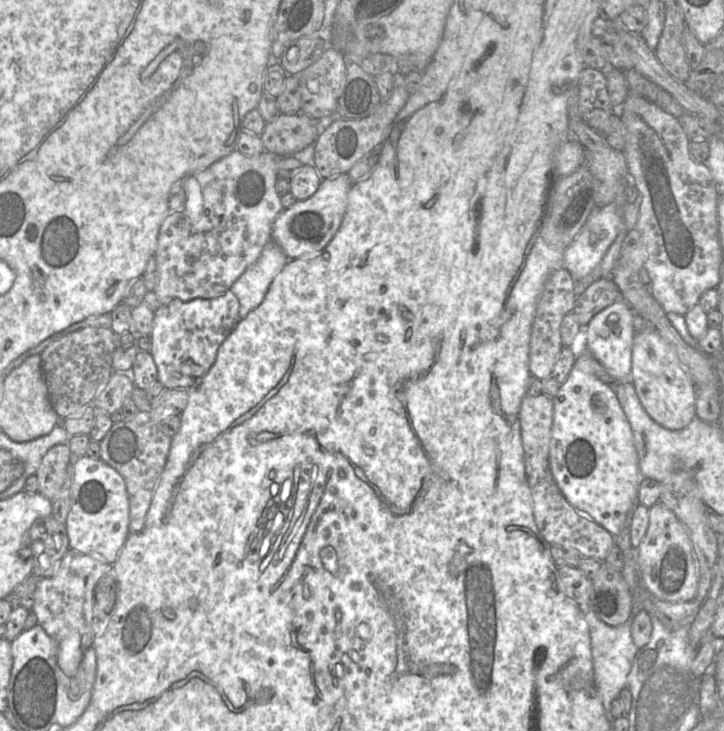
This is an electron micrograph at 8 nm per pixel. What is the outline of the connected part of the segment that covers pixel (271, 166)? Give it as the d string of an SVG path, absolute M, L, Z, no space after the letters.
M234 150L182 180L184 205L173 214L166 213L156 241L157 306L172 300L216 298L258 259L272 239L273 224L284 209L275 186L281 159L268 151L246 156Z

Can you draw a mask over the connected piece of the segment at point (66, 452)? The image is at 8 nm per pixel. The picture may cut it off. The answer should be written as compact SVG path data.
M58 444L51 447L42 458L36 472L39 481L39 492L46 498L53 500L62 488L72 453L68 444Z

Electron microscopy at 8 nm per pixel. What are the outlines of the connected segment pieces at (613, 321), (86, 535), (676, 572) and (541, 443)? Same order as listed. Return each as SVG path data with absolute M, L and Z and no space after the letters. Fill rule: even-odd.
M622 298L598 312L584 329L584 345L618 383L630 380L632 365L632 346L636 333L633 324L633 309Z
M87 455L73 460L71 509L65 523L70 549L114 564L130 535L129 513L126 483L119 472Z
M660 501L649 508L649 524L637 547L637 556L645 585L656 597L669 602L695 598L697 566L689 533L676 515Z
M526 393L521 400L519 407L520 441L526 483L532 499L534 521L549 545L559 545L563 549L575 548L583 556L603 561L615 543L615 537L603 526L571 505L559 490L552 475L549 451L553 414L553 398L543 393L539 395Z

